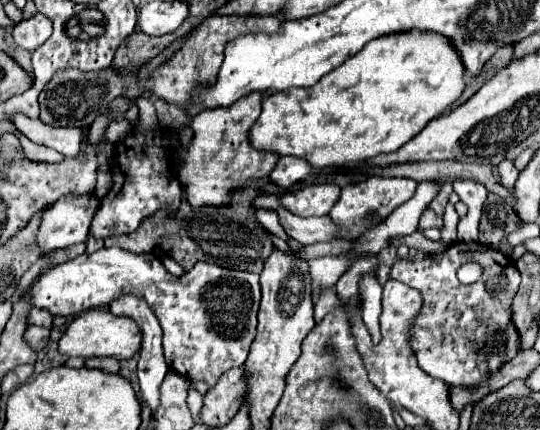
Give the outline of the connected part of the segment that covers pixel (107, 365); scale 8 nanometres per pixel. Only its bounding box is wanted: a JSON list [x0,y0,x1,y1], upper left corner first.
[85,357,119,373]

